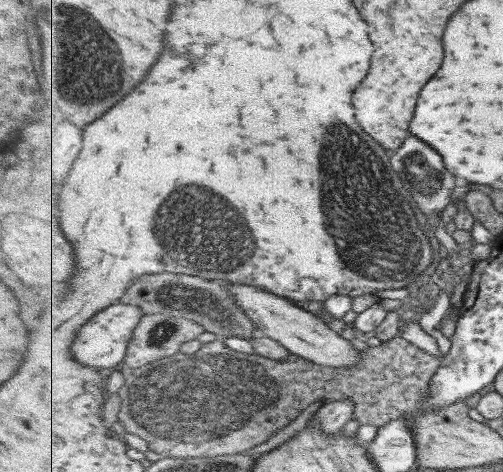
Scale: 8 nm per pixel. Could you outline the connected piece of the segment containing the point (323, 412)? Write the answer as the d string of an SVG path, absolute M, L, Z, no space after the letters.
M349 398L335 400L335 402L321 406L311 420L313 423L319 424L323 432L327 432L329 436L335 436L341 432L341 428L349 420L352 420L354 411L353 400L349 400Z

